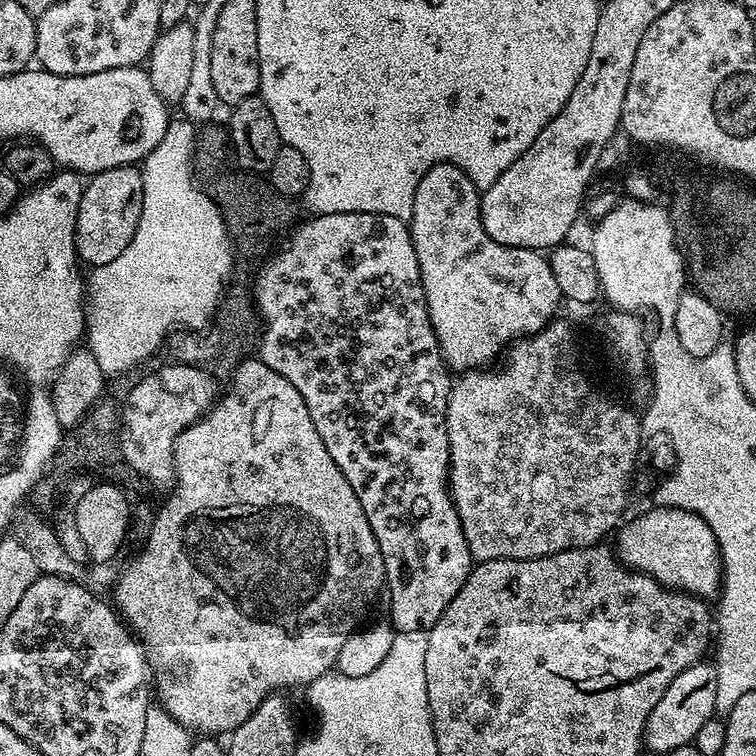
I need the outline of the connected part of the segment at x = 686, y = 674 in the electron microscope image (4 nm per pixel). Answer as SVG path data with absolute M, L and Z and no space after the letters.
M701 662L691 664L670 686L666 686L666 694L650 710L650 718L646 718L643 747L652 752L667 754L670 750L678 750L678 746L686 746L695 741L698 729L717 715L716 695L718 694L718 674L715 663Z

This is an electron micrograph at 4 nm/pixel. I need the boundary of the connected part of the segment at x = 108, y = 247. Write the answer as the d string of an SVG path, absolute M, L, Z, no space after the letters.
M130 164L97 172L85 183L76 215L76 255L83 263L109 264L130 246L142 214L143 193L143 171Z

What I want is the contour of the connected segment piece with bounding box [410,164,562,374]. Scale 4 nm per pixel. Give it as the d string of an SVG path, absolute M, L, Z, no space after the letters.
M439 164L425 174L422 182L418 182L410 221L428 317L436 331L444 363L460 374L491 365L491 360L500 351L501 355L513 342L548 327L562 305L558 281L554 279L543 251L502 246L486 234L480 217L481 195L481 189L476 188L472 179L458 166Z

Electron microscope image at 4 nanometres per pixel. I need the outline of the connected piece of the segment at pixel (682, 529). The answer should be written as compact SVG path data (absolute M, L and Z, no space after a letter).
M652 506L649 509L615 533L614 551L620 563L634 572L645 572L665 588L701 598L715 597L722 588L722 565L714 530L698 514L681 508Z

